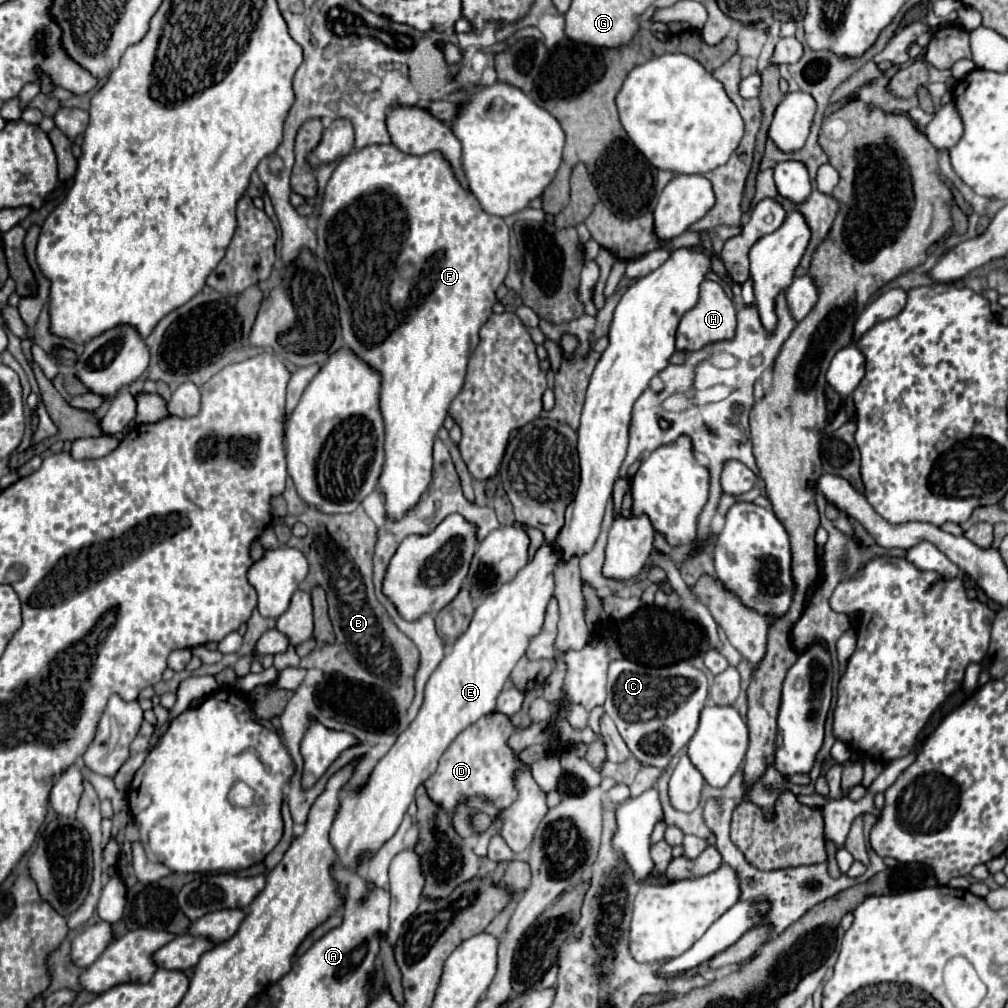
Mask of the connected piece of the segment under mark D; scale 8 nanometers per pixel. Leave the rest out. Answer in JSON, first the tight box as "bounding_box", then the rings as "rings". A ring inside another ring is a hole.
{"bounding_box":[423,711,527,817],"rings":[[[493,711],[487,717],[481,717],[475,725],[467,727],[443,753],[435,775],[431,775],[423,785],[435,805],[443,805],[451,817],[455,815],[457,805],[467,805],[469,799],[477,797],[497,811],[507,809],[515,801],[515,773],[527,769],[519,755],[509,747],[507,739],[515,733],[515,725],[505,713]]]}

